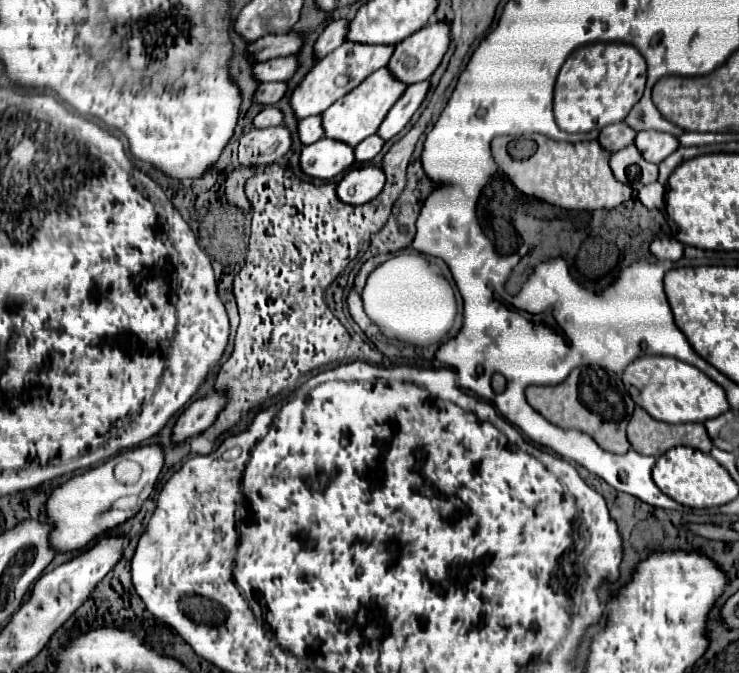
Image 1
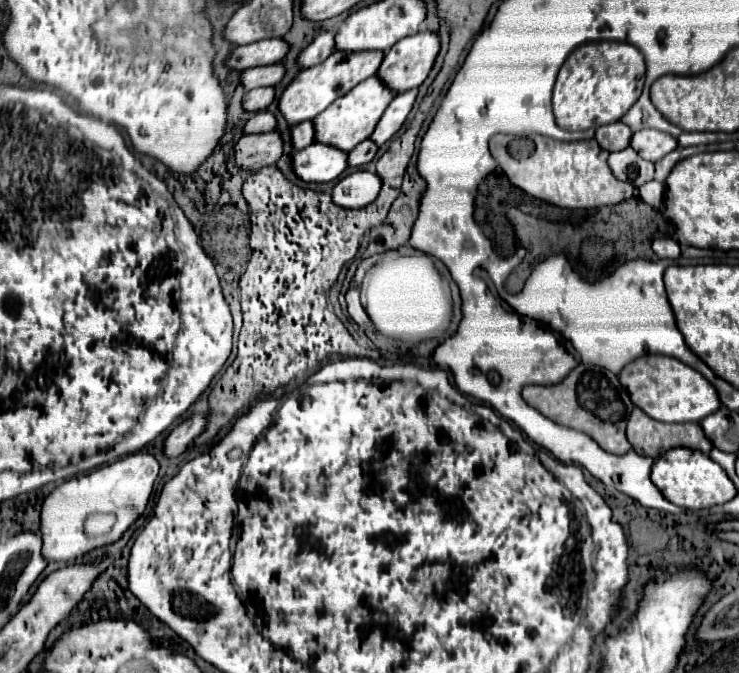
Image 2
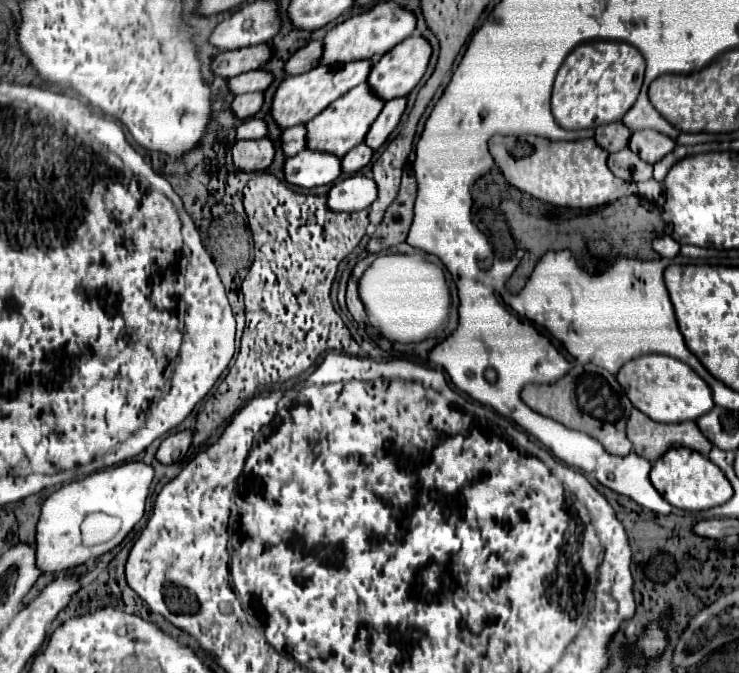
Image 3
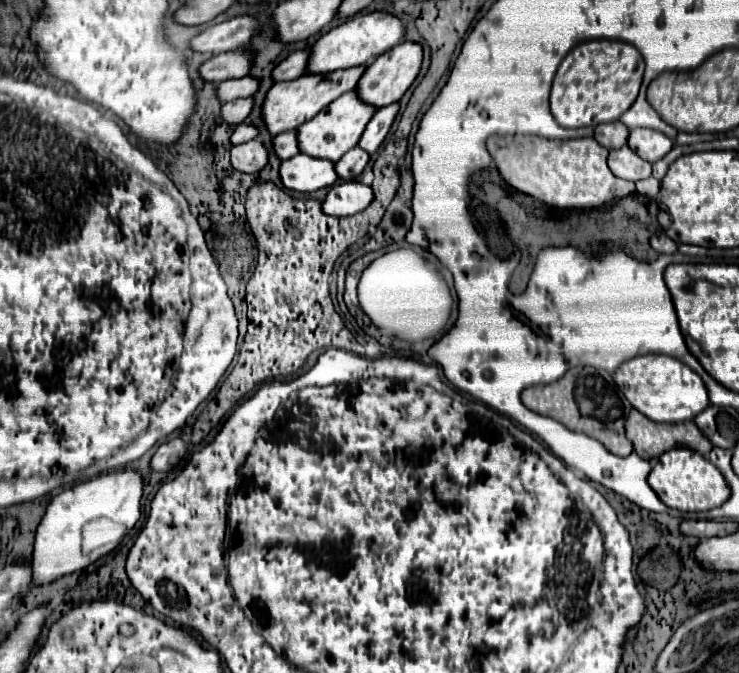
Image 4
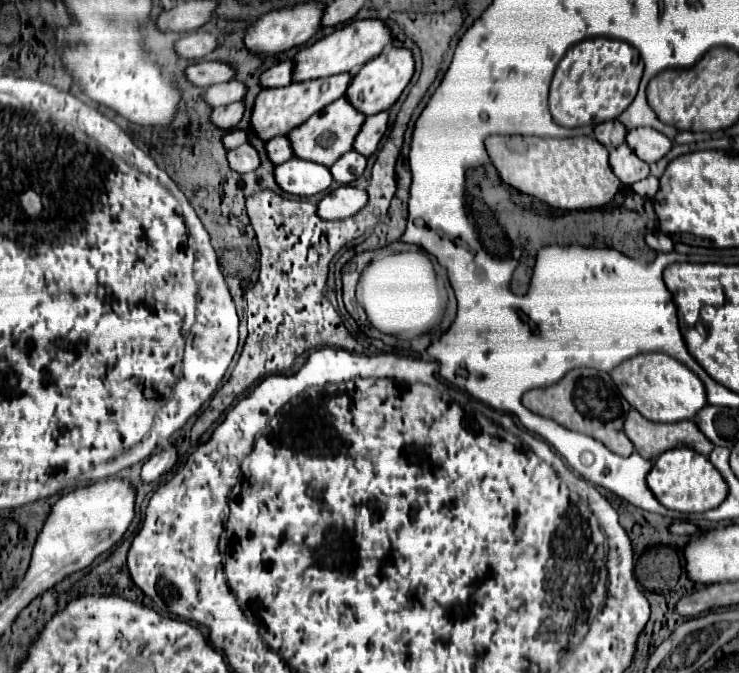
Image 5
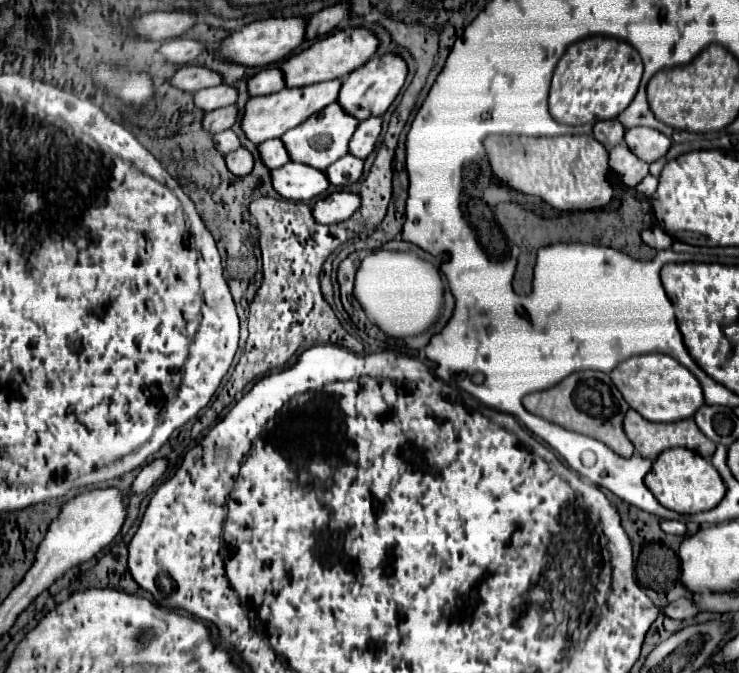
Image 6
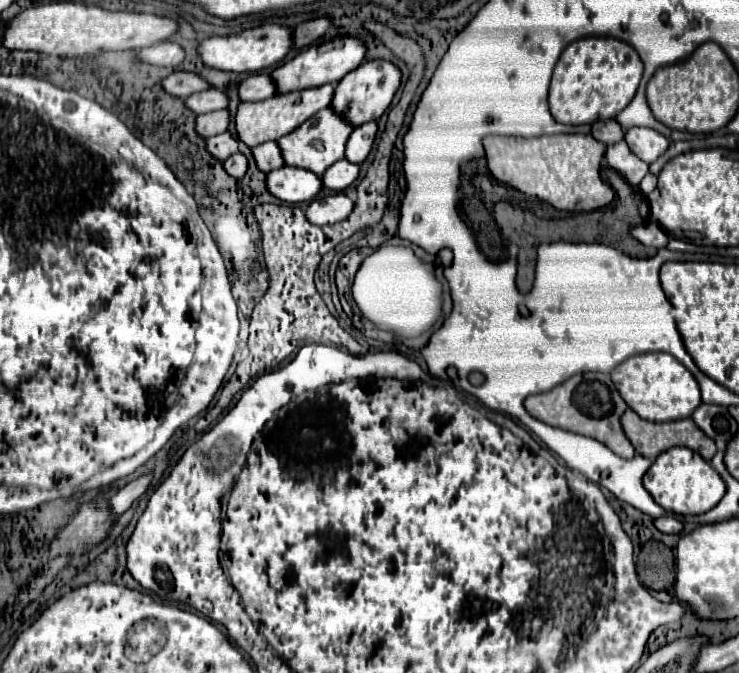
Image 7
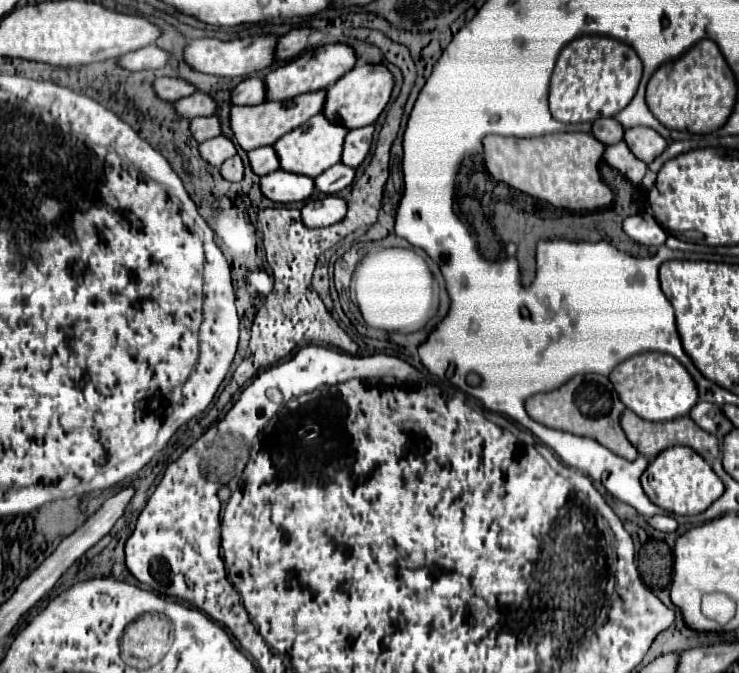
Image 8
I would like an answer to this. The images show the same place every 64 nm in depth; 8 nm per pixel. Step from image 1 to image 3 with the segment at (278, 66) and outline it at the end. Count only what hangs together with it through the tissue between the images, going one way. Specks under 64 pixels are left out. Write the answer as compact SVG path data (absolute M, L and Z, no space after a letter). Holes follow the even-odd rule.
M252 70L246 74L240 74L236 78L228 80L228 90L238 96L238 94L246 94L246 92L258 92L258 90L266 90L272 82L272 76L268 72L262 70Z

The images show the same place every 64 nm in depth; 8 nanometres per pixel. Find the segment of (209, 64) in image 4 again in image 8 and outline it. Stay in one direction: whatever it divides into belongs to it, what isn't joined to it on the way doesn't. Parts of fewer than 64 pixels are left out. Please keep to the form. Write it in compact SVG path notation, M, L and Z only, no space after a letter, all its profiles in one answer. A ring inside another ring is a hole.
M156 78L154 80L154 92L158 94L158 98L162 98L164 102L176 102L184 96L190 96L196 92L196 88L180 78Z

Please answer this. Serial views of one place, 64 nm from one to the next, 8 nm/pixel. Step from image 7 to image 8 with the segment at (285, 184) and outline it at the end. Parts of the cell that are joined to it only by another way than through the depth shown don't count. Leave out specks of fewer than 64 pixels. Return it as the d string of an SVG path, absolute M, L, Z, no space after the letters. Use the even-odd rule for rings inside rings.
M276 170L260 178L260 190L272 202L280 202L280 204L302 202L312 196L314 180L302 174Z

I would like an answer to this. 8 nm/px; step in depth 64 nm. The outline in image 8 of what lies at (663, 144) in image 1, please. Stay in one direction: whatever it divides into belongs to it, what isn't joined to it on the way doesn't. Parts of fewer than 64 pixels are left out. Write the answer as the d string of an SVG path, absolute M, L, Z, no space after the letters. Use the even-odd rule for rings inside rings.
M642 126L628 128L624 132L624 140L630 146L632 154L636 158L640 158L642 162L646 162L646 164L650 164L666 148L666 140L656 130L642 128Z

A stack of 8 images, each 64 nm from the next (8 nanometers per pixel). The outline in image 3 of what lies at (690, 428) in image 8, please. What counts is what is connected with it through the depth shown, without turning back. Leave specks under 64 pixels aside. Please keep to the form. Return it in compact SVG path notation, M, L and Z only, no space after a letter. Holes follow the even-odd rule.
M632 410L628 418L628 440L634 446L634 452L642 458L656 462L666 450L674 446L684 446L708 456L712 444L698 430L696 422L680 422L680 424L660 424L650 420L640 410Z

